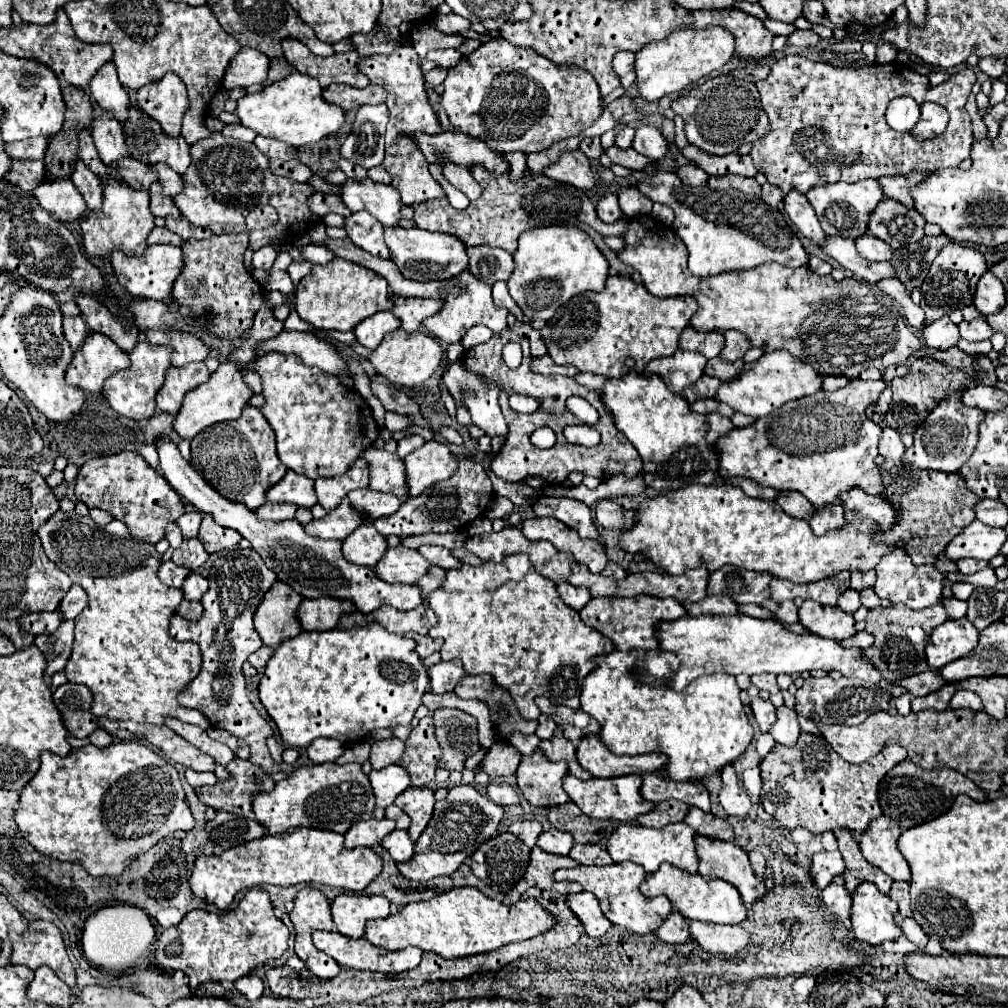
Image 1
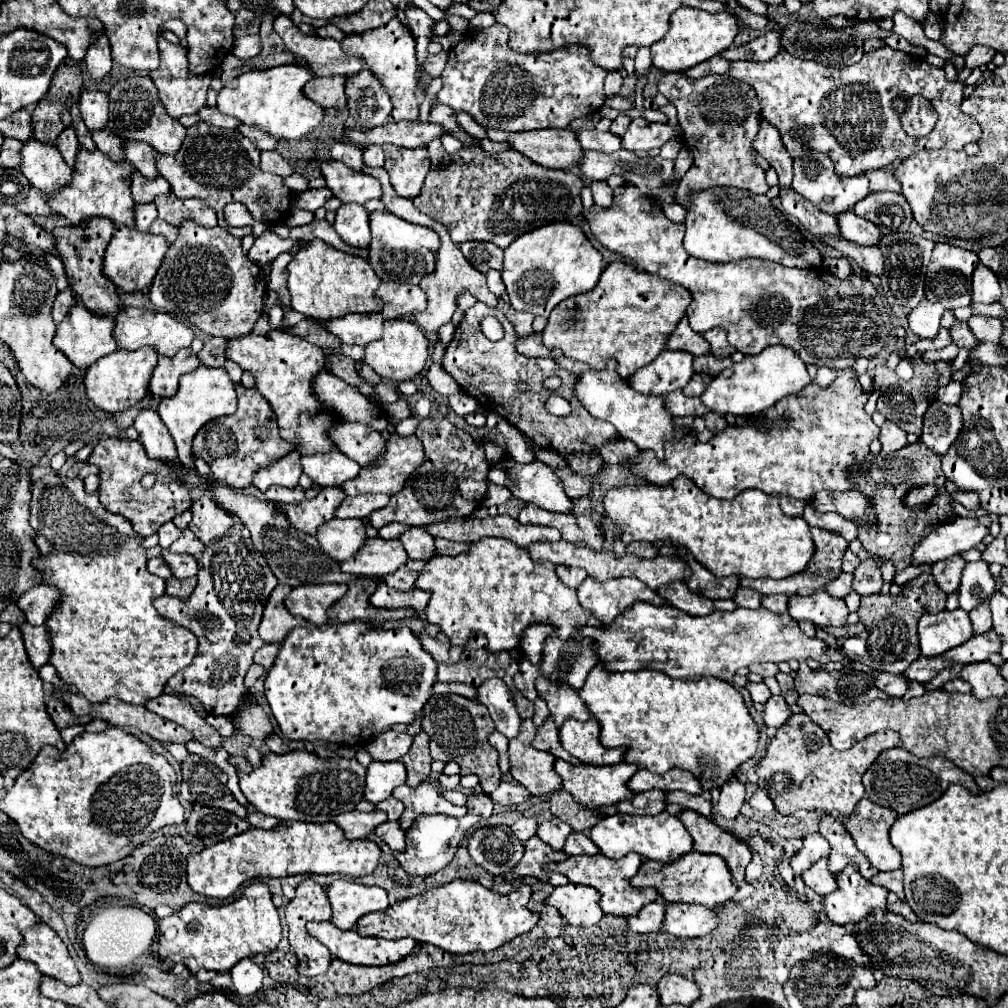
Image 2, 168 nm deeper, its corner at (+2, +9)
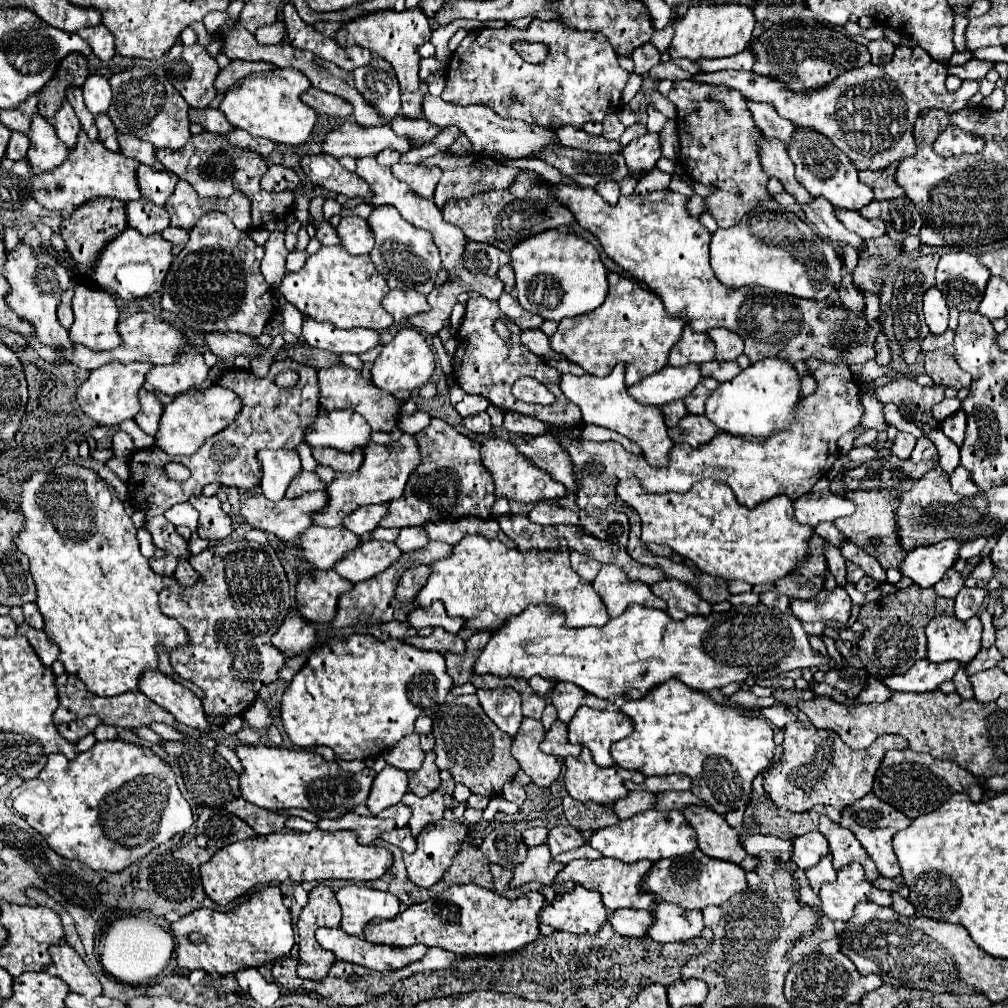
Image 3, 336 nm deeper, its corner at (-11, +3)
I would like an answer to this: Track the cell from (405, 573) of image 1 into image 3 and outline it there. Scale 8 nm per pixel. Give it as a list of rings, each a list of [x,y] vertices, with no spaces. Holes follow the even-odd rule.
[[[369,540],[369,542],[361,542],[361,546],[345,554],[335,564],[335,570],[343,578],[357,584],[387,570],[399,556],[401,556],[401,550],[393,542]]]

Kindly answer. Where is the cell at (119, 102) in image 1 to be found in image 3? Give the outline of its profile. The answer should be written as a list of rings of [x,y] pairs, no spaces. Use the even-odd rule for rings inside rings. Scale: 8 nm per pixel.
[[[103,24],[91,26],[91,28],[81,28],[81,30],[77,30],[77,34],[91,44],[93,54],[95,54],[99,60],[107,62],[107,60],[113,58],[113,54],[115,54],[113,34],[111,34]]]

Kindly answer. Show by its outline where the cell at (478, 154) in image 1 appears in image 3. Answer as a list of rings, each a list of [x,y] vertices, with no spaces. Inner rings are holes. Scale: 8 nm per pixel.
[[[349,122],[331,130],[323,140],[323,154],[329,154],[337,160],[343,156],[351,156],[351,158],[375,156],[385,148],[403,154],[413,146],[409,144],[407,138],[397,138],[397,134],[393,134],[393,130],[389,130],[387,126],[361,128]]]

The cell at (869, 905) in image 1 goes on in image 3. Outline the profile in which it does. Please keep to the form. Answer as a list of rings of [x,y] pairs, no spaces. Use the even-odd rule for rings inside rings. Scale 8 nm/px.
[[[851,862],[837,870],[835,882],[825,882],[819,890],[821,910],[831,920],[849,920],[853,916],[853,906],[857,902],[875,902],[879,906],[891,906],[891,894],[887,890],[877,890],[865,880],[861,864]]]

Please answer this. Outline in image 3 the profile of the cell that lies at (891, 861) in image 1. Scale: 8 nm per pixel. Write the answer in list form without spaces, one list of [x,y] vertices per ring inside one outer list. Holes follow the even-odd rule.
[[[869,792],[867,796],[859,798],[857,802],[849,804],[841,810],[841,822],[839,824],[855,834],[855,838],[867,850],[869,858],[875,862],[881,876],[895,878],[897,874],[901,874],[901,868],[897,866],[897,858],[895,858],[893,846],[891,846],[891,838],[893,838],[895,832],[899,832],[901,828],[907,828],[911,824],[911,820],[905,818],[905,814],[901,814],[897,808],[893,808],[891,804],[877,798],[873,792]]]

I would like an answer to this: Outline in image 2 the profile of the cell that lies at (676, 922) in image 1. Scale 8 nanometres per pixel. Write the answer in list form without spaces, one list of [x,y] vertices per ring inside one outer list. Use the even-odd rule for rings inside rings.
[[[652,902],[646,904],[638,916],[628,918],[630,928],[634,928],[634,932],[660,932],[664,928],[664,914],[666,914],[666,904],[660,902]]]

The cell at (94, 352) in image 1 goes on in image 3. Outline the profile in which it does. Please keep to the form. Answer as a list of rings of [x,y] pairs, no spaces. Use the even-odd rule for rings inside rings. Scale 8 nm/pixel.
[[[75,284],[75,290],[73,290],[73,300],[71,300],[71,308],[73,308],[73,316],[75,316],[75,322],[73,326],[69,328],[69,336],[75,344],[83,344],[83,346],[89,346],[91,350],[111,350],[111,348],[117,348],[121,344],[121,338],[117,334],[117,306],[115,306],[115,298],[99,288],[99,286],[87,286],[87,284]]]

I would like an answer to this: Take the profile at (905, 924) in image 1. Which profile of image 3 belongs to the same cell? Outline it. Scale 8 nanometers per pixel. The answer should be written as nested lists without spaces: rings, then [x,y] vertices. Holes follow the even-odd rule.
[[[893,892],[891,898],[893,898],[891,908],[893,908],[897,914],[903,914],[903,916],[913,916],[913,914],[915,914],[915,906],[913,906],[909,900],[901,898],[897,892]]]

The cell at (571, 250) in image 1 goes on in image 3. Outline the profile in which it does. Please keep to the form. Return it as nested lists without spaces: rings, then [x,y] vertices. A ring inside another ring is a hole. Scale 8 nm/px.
[[[549,230],[543,234],[535,234],[531,238],[521,240],[511,250],[511,266],[515,270],[517,280],[517,298],[525,310],[531,314],[537,314],[545,320],[561,322],[563,318],[575,318],[581,314],[587,314],[603,304],[603,298],[607,296],[607,270],[599,258],[599,252],[593,244],[583,240],[581,236],[575,236],[571,232],[561,230]]]

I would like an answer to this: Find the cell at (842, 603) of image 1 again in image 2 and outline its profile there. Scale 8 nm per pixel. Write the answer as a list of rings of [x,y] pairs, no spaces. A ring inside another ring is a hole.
[[[842,572],[842,576],[838,576],[834,582],[826,586],[826,592],[834,598],[846,598],[852,592],[852,574]]]

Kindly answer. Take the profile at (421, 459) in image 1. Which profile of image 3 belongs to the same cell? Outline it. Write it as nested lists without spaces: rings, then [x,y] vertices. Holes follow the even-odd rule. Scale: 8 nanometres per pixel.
[[[403,434],[399,440],[391,444],[371,444],[363,452],[363,464],[357,472],[335,472],[335,478],[331,484],[327,484],[327,504],[323,510],[313,514],[313,524],[317,526],[341,526],[345,516],[355,512],[361,506],[369,504],[387,504],[395,498],[401,498],[405,482],[409,474],[413,472],[413,466],[421,462],[421,456],[417,454],[417,444],[413,442],[413,436]]]

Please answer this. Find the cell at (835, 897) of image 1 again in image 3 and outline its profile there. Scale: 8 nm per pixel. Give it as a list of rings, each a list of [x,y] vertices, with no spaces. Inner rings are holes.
[[[831,854],[823,856],[813,868],[807,868],[805,876],[807,876],[813,892],[817,892],[821,888],[821,882],[829,882],[829,880],[837,878],[837,872],[835,872],[835,868],[831,864]]]

